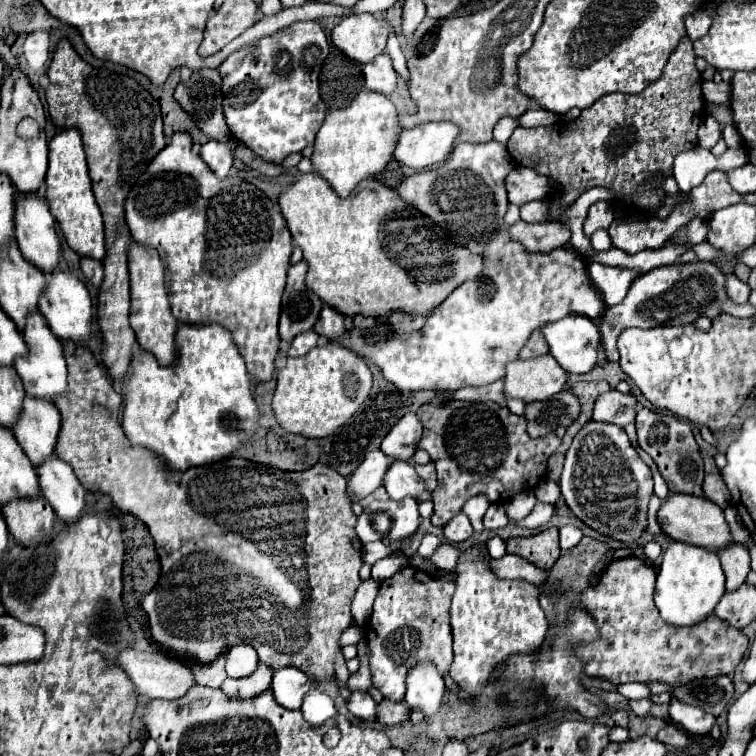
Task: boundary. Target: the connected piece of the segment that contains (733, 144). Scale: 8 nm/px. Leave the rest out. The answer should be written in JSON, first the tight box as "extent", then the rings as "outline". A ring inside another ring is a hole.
{"extent":[723,124,742,148],"outline":[[[728,124],[723,128],[723,136],[729,148],[739,148],[742,146],[742,137],[733,124]]]}

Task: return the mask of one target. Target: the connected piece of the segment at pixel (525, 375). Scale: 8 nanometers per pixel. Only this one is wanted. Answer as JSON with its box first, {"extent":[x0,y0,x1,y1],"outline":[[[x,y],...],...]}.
{"extent":[504,355,568,403],"outline":[[[540,355],[528,361],[512,361],[506,365],[504,395],[524,403],[544,401],[564,389],[568,373],[552,355]]]}

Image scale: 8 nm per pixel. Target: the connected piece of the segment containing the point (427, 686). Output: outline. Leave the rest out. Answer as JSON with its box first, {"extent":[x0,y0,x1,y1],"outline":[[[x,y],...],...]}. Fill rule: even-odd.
{"extent":[406,663,444,717],"outline":[[[418,663],[408,673],[408,689],[406,689],[406,703],[410,709],[420,709],[426,717],[440,715],[442,699],[444,699],[444,679],[432,667],[432,663]]]}

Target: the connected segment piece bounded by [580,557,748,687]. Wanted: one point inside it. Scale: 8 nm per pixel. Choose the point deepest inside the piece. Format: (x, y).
(635, 644)

